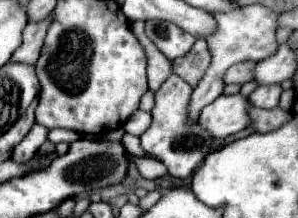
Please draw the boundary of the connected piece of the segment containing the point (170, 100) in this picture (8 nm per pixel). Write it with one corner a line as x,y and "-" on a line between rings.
170,75
162,87
156,91
156,105
152,109
152,125
150,129
140,137
142,141
142,149
150,155
154,155
158,161
162,161
170,175
176,179
186,179
194,173
194,169
198,167
198,163
212,151
218,151
222,147
222,139
216,137
208,137
208,131
204,127
200,127
198,121
192,121
192,125
188,125
188,101
192,95
192,87
180,79
178,75

